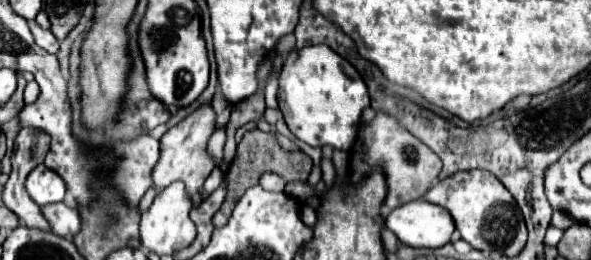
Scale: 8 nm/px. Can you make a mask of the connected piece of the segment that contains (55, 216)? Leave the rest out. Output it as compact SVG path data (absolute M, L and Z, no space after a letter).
M50 203L40 207L42 215L50 223L52 233L58 233L60 237L70 237L80 231L80 213L74 207L68 207L66 203Z

